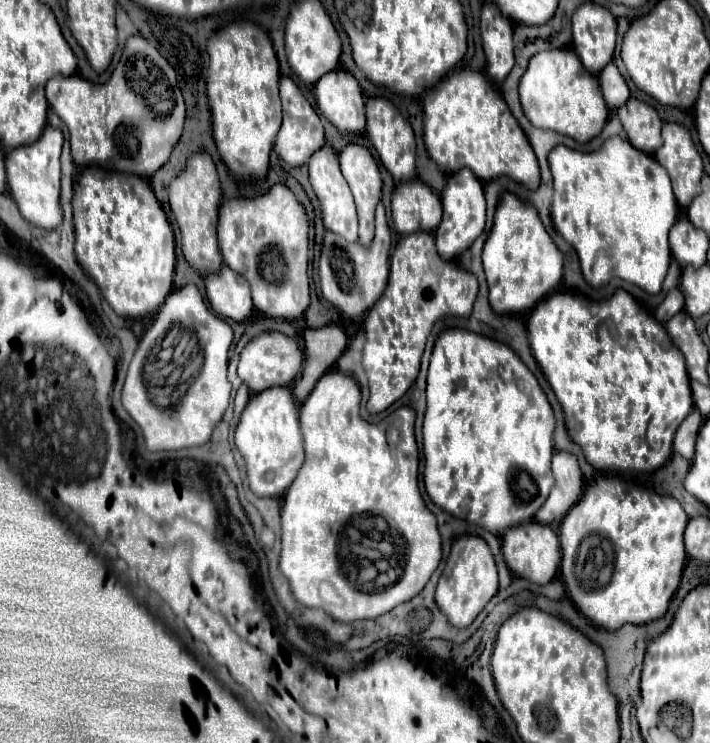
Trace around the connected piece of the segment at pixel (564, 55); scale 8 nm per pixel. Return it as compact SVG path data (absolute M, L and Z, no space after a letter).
M552 49L534 55L520 79L520 97L532 125L558 131L580 143L600 135L610 115L606 101L602 101L602 89L598 89L598 77L582 69L582 61L572 49Z

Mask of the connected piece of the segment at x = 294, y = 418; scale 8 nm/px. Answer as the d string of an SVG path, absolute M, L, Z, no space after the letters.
M282 387L266 389L266 393L252 395L240 415L234 441L246 461L250 489L258 497L280 497L294 481L304 461L302 435L298 425L298 403L294 401L292 391L288 387Z

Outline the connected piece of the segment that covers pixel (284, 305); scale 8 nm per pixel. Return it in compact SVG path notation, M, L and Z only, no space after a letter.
M276 183L266 193L256 197L226 199L218 219L218 247L224 263L236 273L248 279L252 289L254 307L274 319L296 319L310 303L310 279L308 279L308 217L296 195L284 185Z

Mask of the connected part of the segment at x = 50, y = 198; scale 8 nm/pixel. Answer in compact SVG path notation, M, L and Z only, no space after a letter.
M46 127L42 137L34 141L34 145L22 145L6 153L6 177L12 197L18 203L22 217L44 229L54 229L58 223L62 223L62 211L58 201L62 143L64 143L62 131L54 127Z

